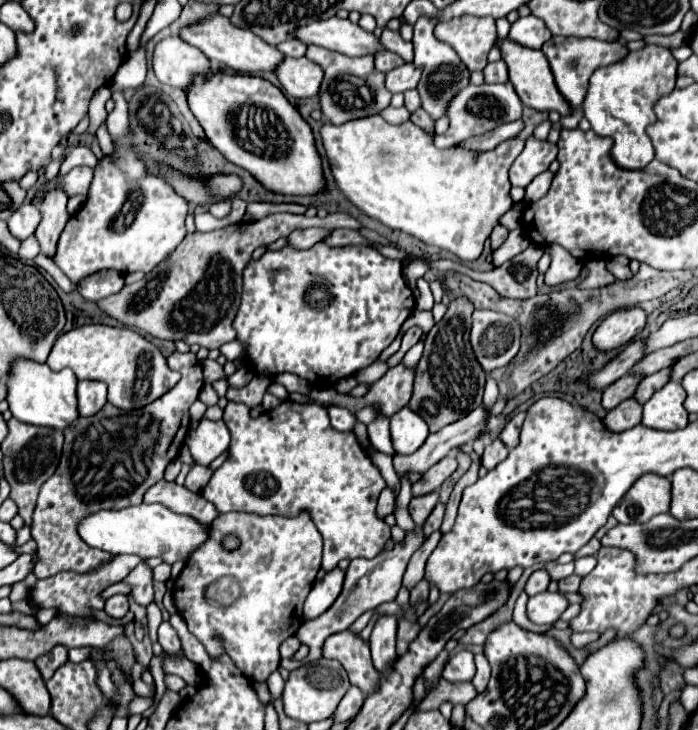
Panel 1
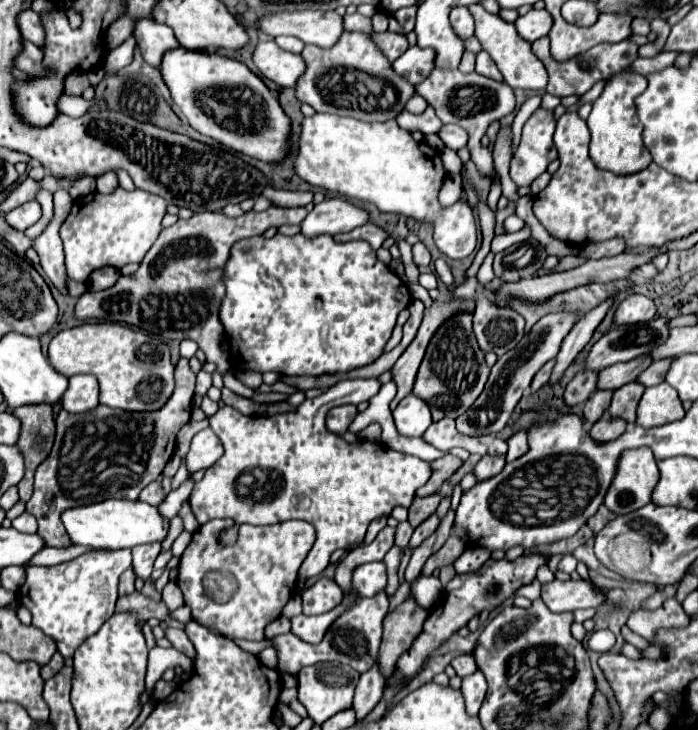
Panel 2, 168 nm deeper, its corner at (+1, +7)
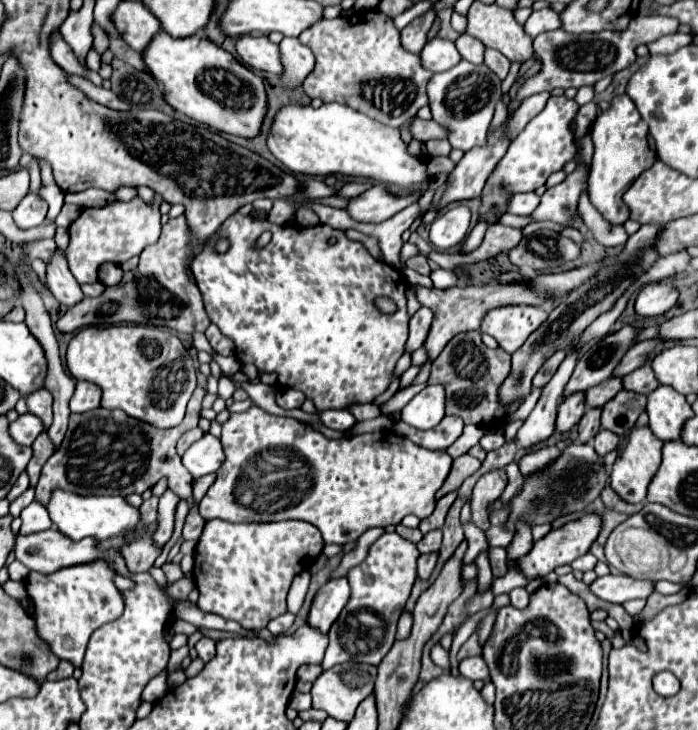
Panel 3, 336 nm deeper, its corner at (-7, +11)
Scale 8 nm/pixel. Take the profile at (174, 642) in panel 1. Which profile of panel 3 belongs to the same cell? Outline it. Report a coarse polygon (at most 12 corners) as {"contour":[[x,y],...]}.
{"contour":[[208,637],[196,643],[196,651],[204,663],[216,653],[214,641]]}

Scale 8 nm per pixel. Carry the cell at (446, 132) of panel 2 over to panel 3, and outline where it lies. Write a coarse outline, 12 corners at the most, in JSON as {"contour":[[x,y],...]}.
{"contour":[[412,119],[410,131],[418,141],[446,139],[448,131],[434,119]]}

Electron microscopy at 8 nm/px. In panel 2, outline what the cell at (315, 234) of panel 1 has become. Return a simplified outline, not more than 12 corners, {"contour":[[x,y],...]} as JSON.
{"contour":[[332,197],[314,205],[302,223],[306,237],[352,231],[366,209]]}

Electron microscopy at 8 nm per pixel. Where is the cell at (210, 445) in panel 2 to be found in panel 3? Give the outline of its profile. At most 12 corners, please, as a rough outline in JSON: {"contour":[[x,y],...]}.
{"contour":[[210,433],[182,457],[194,479],[216,473],[224,451]]}

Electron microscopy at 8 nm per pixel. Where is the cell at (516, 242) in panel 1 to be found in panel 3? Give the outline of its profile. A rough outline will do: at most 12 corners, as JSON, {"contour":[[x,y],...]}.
{"contour":[[530,305],[488,311],[480,331],[514,353],[548,311]]}

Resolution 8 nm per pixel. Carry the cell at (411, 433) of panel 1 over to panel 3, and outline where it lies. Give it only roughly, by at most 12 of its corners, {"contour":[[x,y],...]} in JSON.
{"contour":[[428,385],[400,419],[432,429],[444,417],[444,387]]}

